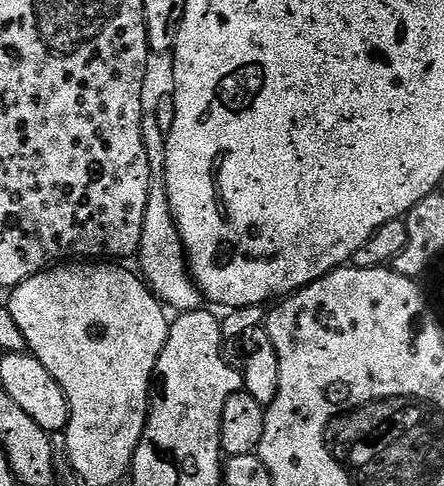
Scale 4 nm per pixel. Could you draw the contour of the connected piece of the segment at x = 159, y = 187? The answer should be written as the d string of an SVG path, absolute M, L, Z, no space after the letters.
M144 114L143 140L149 157L151 176L149 177L149 201L145 205L145 225L141 229L141 241L137 252L140 267L138 270L141 272L143 282L150 287L151 292L155 294L156 299L163 304L164 308L175 313L198 311L204 306L205 300L191 277L187 257L183 253L183 242L169 205L167 186L163 180L167 141L161 125L157 125L155 114Z

